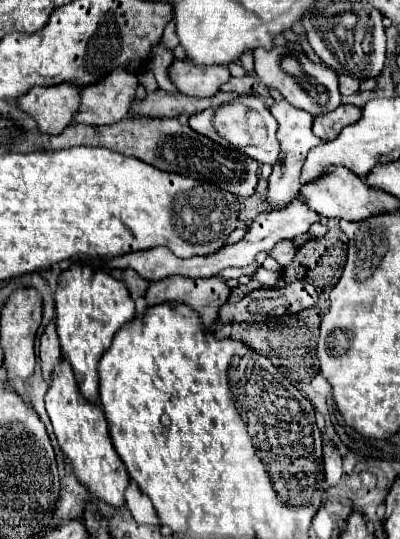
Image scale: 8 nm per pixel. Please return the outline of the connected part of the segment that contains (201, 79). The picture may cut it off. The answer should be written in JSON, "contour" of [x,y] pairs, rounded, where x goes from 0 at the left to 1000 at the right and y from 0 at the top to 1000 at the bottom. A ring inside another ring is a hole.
{"contour":[[[435,109],[420,124],[420,139],[450,173],[480,180],[525,180],[575,147],[565,121],[495,124],[475,117],[475,109]]]}

